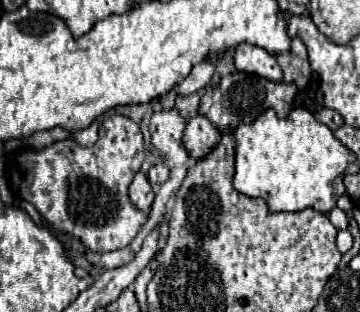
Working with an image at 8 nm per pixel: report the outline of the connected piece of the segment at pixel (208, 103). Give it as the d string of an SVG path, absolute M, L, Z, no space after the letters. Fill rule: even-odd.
M233 72L229 76L223 76L219 84L213 84L207 88L205 96L201 98L199 114L207 116L221 132L223 132L223 128L235 130L237 124L255 120L255 116L261 116L267 108L275 108L277 116L287 116L287 112L291 110L291 102L293 102L295 92L297 92L295 84L271 82L271 80L255 76L255 74Z

